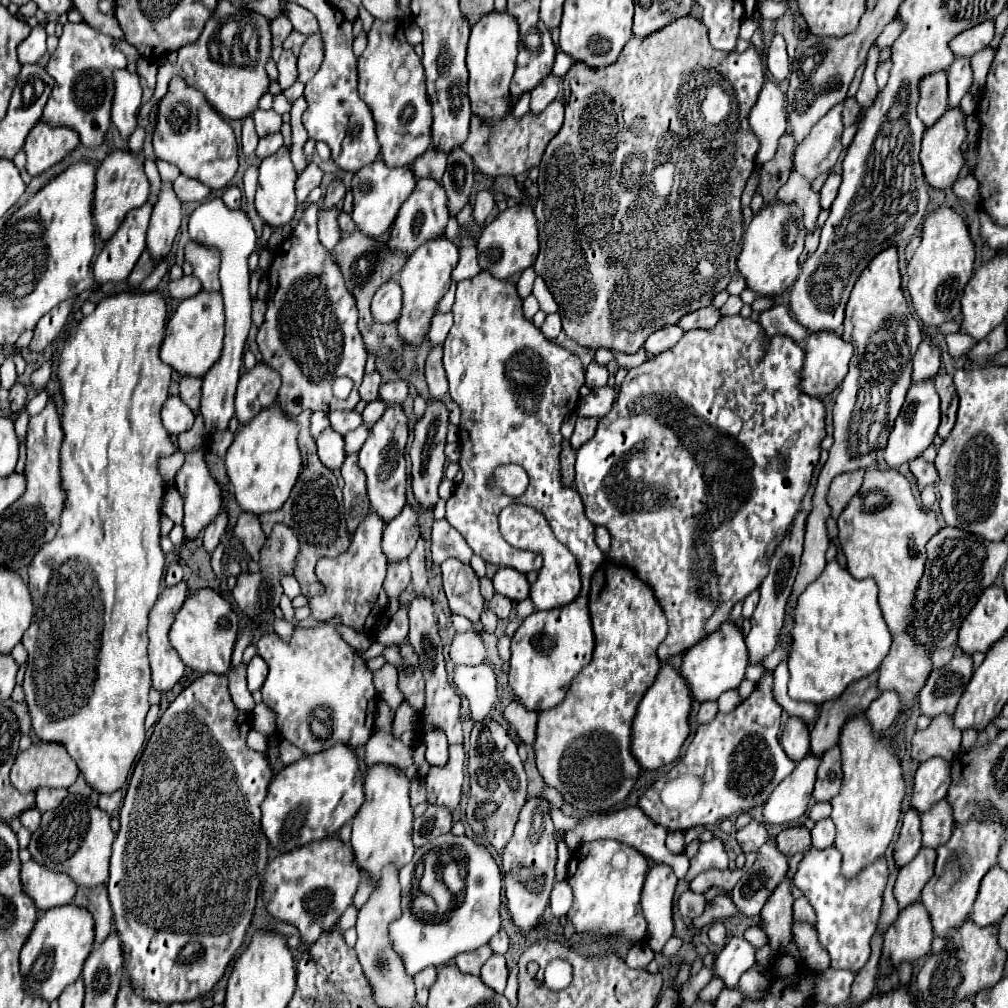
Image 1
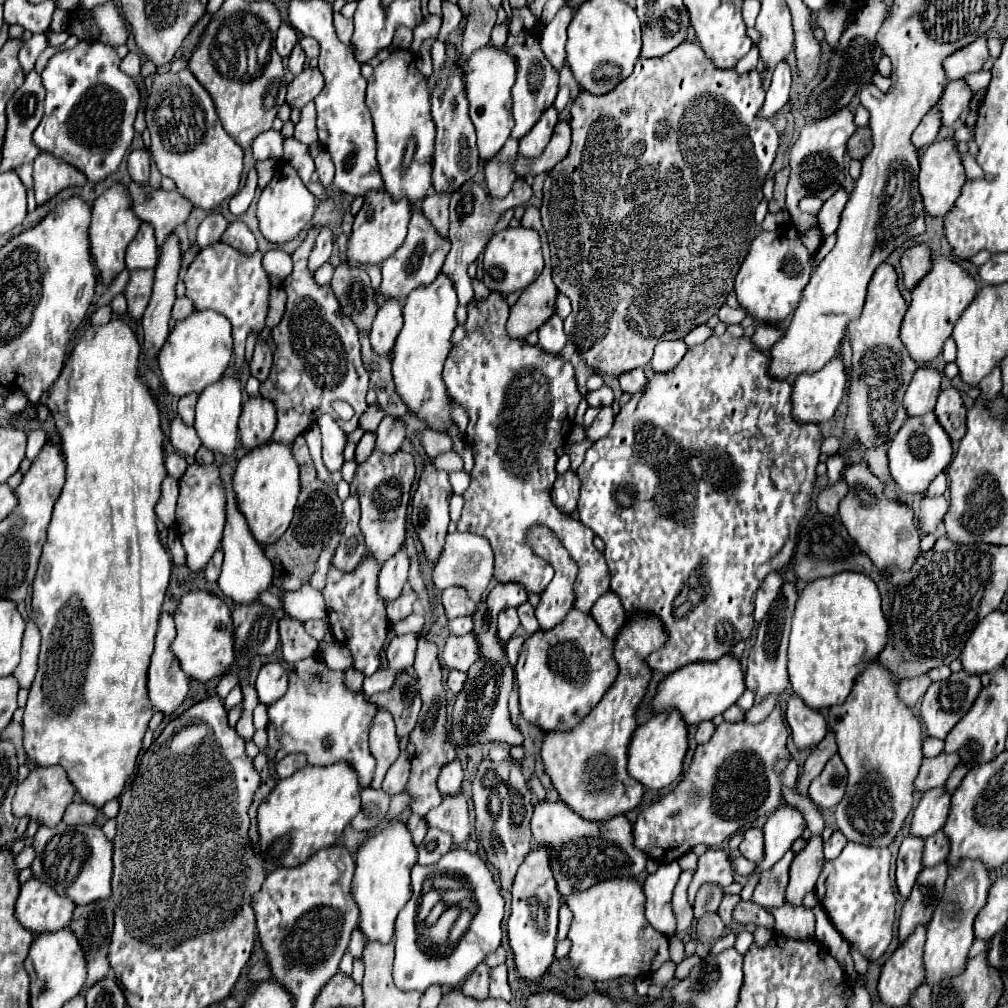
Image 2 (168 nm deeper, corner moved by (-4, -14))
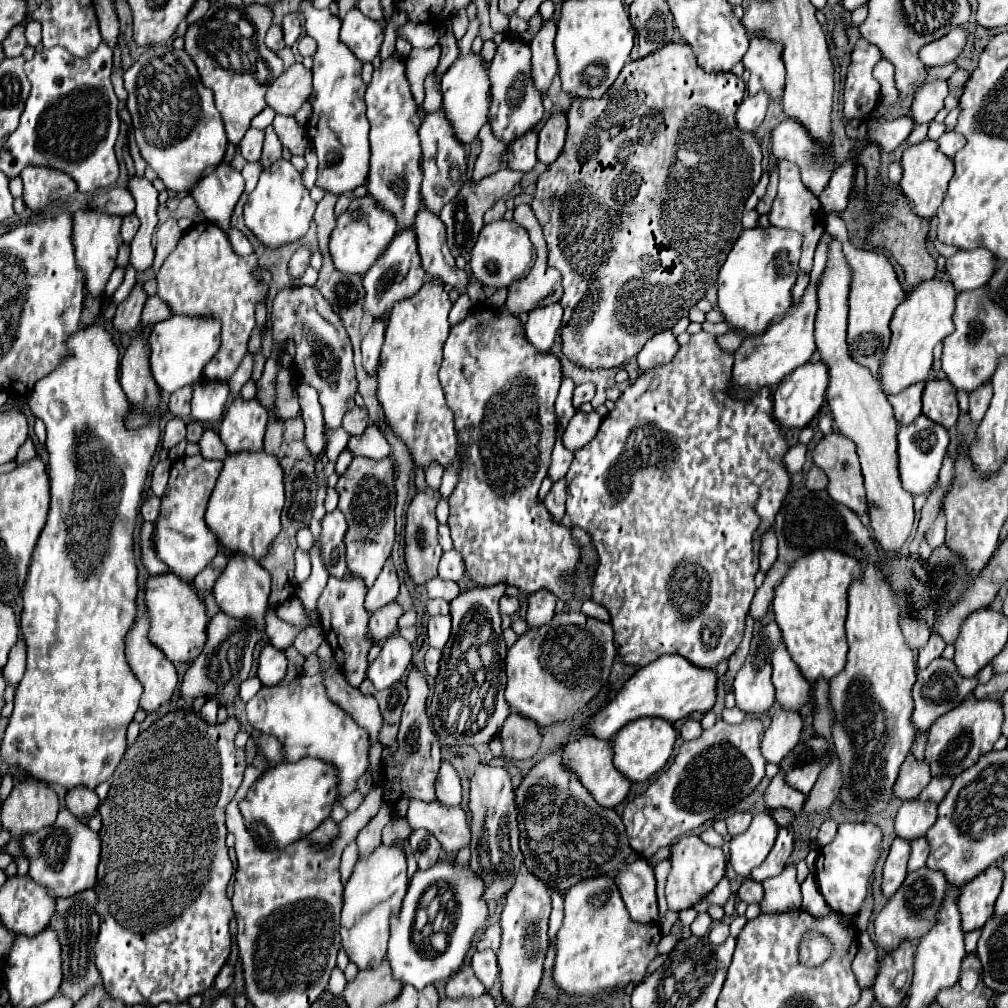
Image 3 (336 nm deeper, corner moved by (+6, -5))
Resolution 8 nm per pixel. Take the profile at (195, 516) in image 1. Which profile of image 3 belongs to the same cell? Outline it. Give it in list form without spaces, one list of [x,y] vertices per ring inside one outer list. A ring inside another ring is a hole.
[[[201,454],[177,458],[173,462],[165,494],[161,496],[161,510],[153,532],[153,548],[157,552],[157,558],[165,562],[175,576],[189,584],[193,584],[195,576],[215,558],[219,550],[219,542],[207,528],[203,514],[221,470],[221,460],[207,460]]]

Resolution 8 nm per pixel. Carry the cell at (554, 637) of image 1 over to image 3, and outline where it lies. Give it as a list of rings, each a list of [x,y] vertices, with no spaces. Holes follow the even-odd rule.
[[[565,612],[565,614],[555,614],[551,622],[539,628],[529,628],[507,652],[505,660],[505,672],[507,672],[507,688],[505,688],[505,700],[515,710],[527,720],[537,722],[541,728],[563,722],[573,718],[581,708],[589,704],[591,698],[607,684],[613,658],[617,650],[613,644],[613,628],[609,622],[601,622],[595,618],[589,618],[581,612]]]

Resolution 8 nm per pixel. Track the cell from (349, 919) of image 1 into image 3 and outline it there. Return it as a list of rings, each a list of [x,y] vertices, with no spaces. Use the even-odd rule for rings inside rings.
[[[333,970],[331,974],[331,980],[329,980],[329,986],[327,986],[327,992],[331,992],[333,996],[343,996],[343,988],[345,988],[345,976],[341,970]]]

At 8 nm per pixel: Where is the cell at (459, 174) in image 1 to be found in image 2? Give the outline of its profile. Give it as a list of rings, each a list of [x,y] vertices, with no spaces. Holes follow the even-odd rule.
[[[517,179],[513,183],[513,189],[509,191],[509,195],[505,199],[499,199],[499,201],[493,201],[487,193],[483,193],[473,181],[467,181],[463,183],[453,195],[451,195],[451,205],[449,205],[449,211],[451,211],[451,217],[449,217],[449,241],[451,241],[451,251],[443,263],[443,271],[455,281],[455,289],[457,289],[457,295],[459,295],[459,305],[467,305],[471,299],[473,299],[473,289],[471,289],[471,277],[467,275],[467,265],[473,263],[479,253],[485,249],[485,245],[489,243],[491,239],[491,231],[493,231],[493,225],[497,223],[497,219],[501,217],[503,211],[507,209],[513,209],[517,205],[523,205],[531,199],[533,191],[531,187],[525,183],[525,179]]]

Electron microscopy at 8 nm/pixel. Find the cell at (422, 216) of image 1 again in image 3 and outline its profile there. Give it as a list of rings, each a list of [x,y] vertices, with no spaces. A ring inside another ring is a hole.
[[[403,230],[401,234],[397,234],[391,240],[391,244],[381,254],[381,258],[363,276],[363,288],[365,288],[363,310],[367,314],[371,314],[373,320],[383,320],[383,318],[389,316],[393,304],[415,296],[423,284],[425,284],[425,270],[421,266],[421,258],[419,258],[419,252],[417,252],[415,232]]]

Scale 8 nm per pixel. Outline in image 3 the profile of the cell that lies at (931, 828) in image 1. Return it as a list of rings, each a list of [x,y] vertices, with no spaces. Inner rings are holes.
[[[917,838],[917,842],[911,842],[911,858],[907,864],[907,870],[919,870],[921,866],[925,866],[925,860],[929,856],[929,844],[925,838]]]

